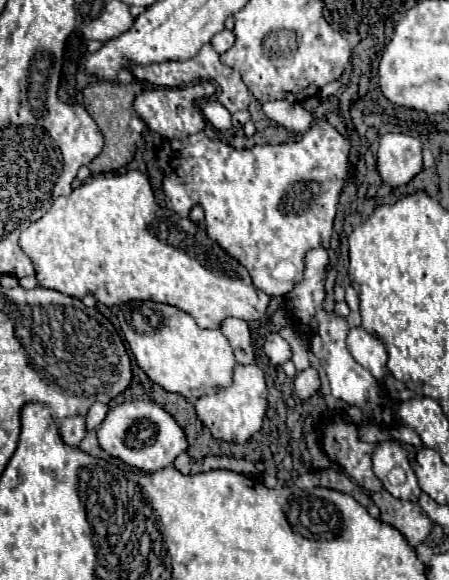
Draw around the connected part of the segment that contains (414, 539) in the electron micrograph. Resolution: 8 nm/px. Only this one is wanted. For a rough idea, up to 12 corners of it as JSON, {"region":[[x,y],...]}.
{"region":[[385,490],[369,496],[381,522],[397,528],[417,548],[433,522],[417,502]]}

